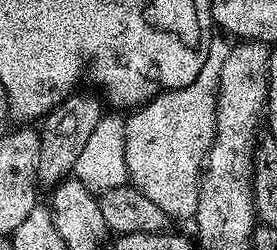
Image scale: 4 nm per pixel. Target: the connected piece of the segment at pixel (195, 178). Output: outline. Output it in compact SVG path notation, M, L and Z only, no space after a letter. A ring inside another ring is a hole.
M222 36L211 37L207 59L204 60L200 73L191 84L183 89L165 90L149 102L137 107L126 119L125 126L125 162L129 183L144 193L152 204L157 204L171 219L193 219L199 206L199 184L208 152L214 146L215 108L220 73L230 55L229 41Z

